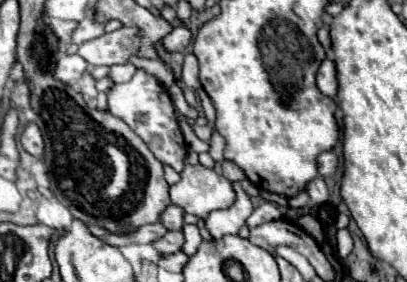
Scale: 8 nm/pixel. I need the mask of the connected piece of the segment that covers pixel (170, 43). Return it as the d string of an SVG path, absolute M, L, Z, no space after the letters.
M176 26L176 28L162 40L162 44L164 44L164 48L166 48L168 52L184 52L184 50L188 50L190 42L192 42L192 32L190 32L190 28L186 28L186 26Z

